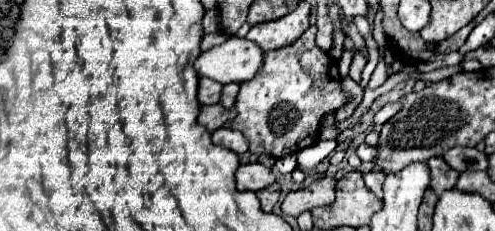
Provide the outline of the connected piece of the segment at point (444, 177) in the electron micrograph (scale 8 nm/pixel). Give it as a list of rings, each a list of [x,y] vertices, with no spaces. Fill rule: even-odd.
[[[441,158],[427,160],[427,166],[429,166],[429,172],[431,172],[431,188],[433,188],[433,192],[437,196],[441,192],[445,192],[445,190],[455,188],[459,172],[455,172],[453,168],[449,168]]]

